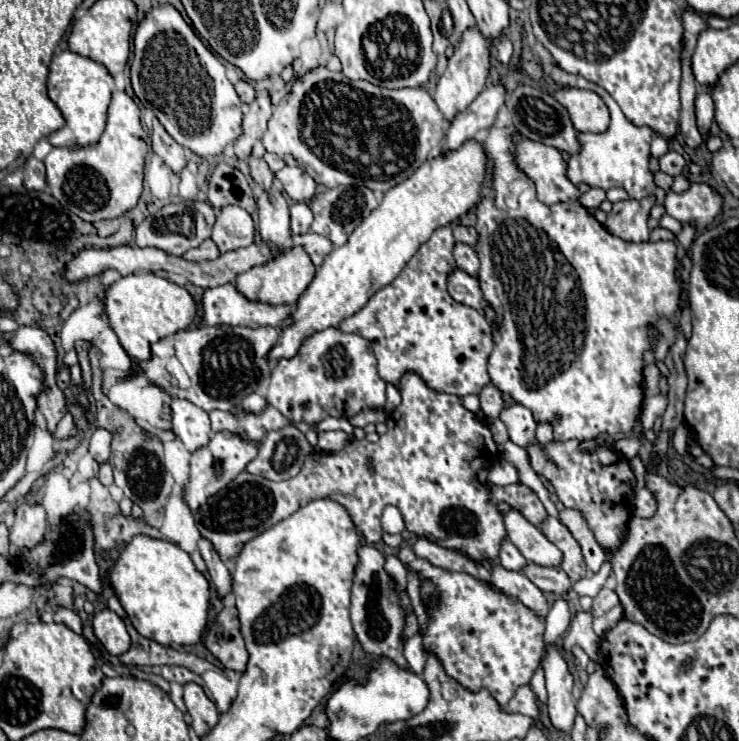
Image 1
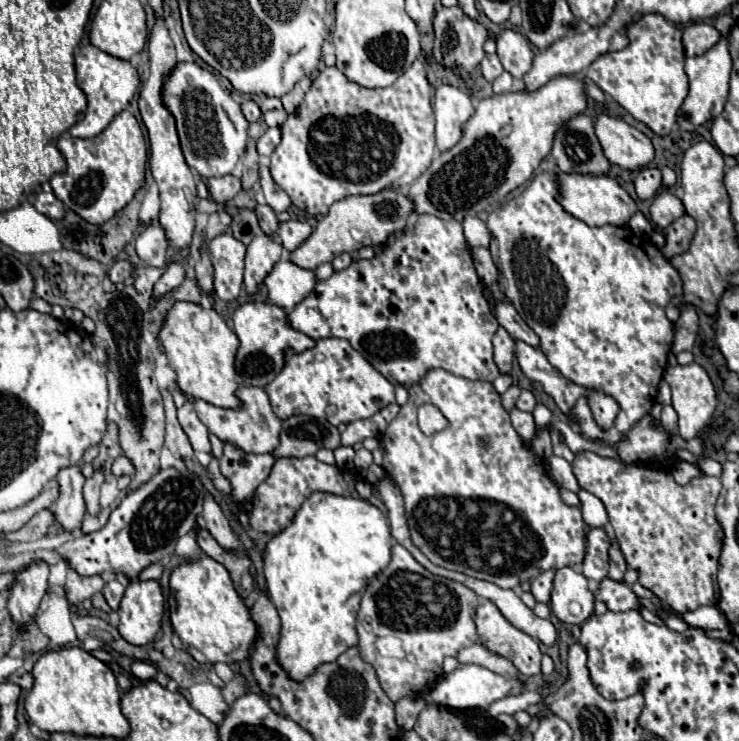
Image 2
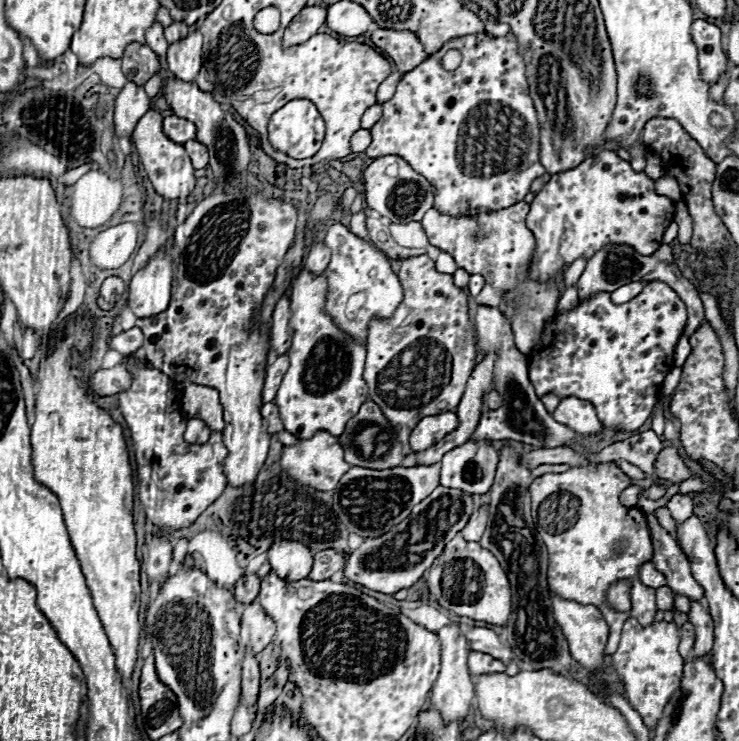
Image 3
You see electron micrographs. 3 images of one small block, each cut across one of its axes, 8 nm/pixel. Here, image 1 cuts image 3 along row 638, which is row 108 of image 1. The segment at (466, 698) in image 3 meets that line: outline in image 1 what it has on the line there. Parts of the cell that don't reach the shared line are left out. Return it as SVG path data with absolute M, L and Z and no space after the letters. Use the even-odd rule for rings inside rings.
M474 26L464 32L460 46L456 48L454 56L450 58L448 68L440 76L436 92L434 92L434 102L438 104L438 108L442 110L442 114L448 122L452 122L458 112L466 110L468 104L484 90L484 84L488 78L488 68L490 68L490 40L480 36L478 28Z

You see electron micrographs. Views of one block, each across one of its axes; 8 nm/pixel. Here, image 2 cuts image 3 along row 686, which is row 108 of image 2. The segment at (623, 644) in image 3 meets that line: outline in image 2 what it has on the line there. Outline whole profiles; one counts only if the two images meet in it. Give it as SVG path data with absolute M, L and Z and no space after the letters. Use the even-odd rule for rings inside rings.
M646 14L628 28L630 44L620 52L610 52L592 62L586 78L596 82L610 98L614 98L636 120L644 122L656 134L664 136L676 122L676 112L688 94L688 78L684 74L682 28L658 14Z

